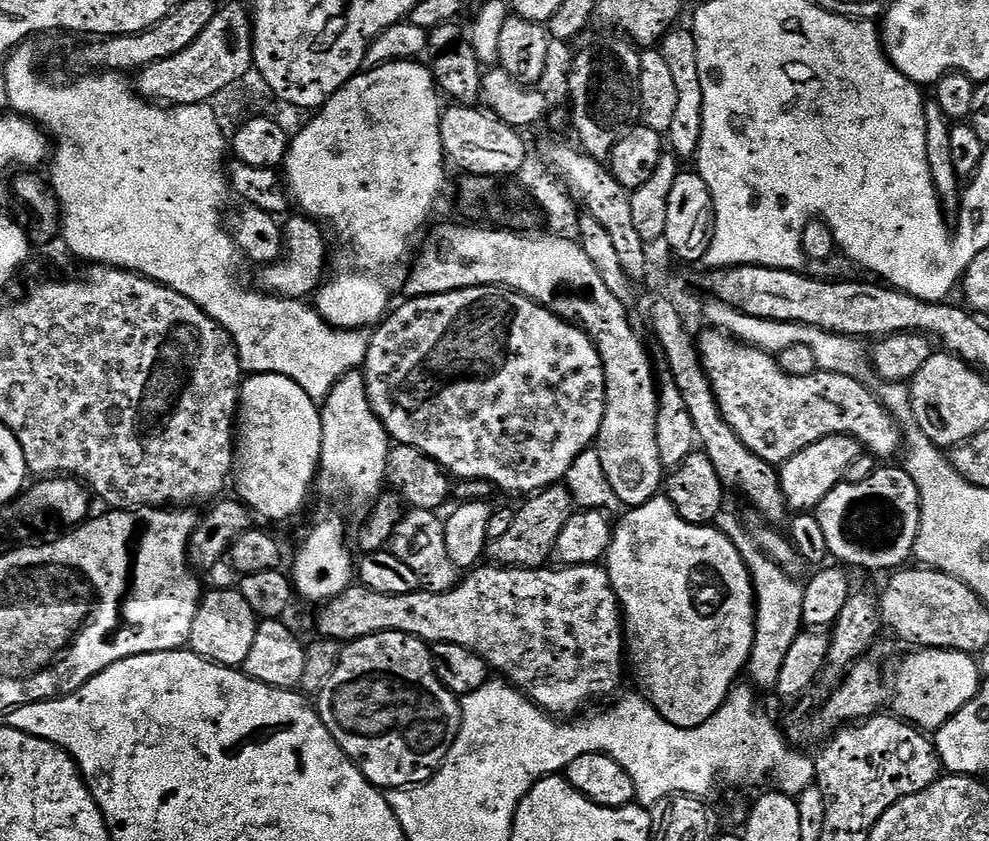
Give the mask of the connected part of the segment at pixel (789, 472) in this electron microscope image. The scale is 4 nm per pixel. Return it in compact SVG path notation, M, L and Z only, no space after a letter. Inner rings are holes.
M827 436L779 465L780 485L789 509L796 514L808 514L819 508L820 504L839 486L846 469L862 454L862 445L852 436Z

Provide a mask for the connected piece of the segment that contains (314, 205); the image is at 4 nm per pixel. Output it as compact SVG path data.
M395 60L377 68L369 68L347 80L333 96L315 113L316 116L300 133L291 137L288 145L288 159L282 168L286 173L286 183L291 199L300 203L299 211L313 220L323 222L329 229L333 228L358 255L364 260L373 260L376 264L394 264L409 248L412 239L424 228L424 223L432 216L440 195L444 192L444 164L446 157L442 138L440 137L440 114L442 104L436 101L438 89L432 79L432 72L423 63L416 60Z

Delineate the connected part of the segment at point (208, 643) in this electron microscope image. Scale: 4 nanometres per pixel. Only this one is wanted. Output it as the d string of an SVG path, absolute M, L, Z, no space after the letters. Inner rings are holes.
M220 588L217 592L203 593L198 614L194 614L194 626L190 626L187 647L215 664L239 669L246 662L246 654L254 646L254 634L258 618L250 610L246 598L235 588Z

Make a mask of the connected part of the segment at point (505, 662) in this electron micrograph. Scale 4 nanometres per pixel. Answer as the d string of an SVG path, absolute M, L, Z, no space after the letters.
M583 564L582 566L574 566L566 568L563 566L545 566L543 568L501 568L499 566L477 567L475 570L469 571L467 575L461 579L455 588L451 588L449 592L430 592L421 590L414 594L378 594L374 590L363 586L353 586L345 590L342 594L338 594L334 599L327 601L323 605L324 608L317 618L316 624L320 627L319 635L330 640L339 640L347 642L349 640L357 640L358 638L366 638L370 634L378 634L379 632L405 632L411 636L416 636L425 642L432 644L441 644L442 642L454 642L458 646L466 646L470 650L474 650L481 658L488 663L489 669L496 668L501 677L508 683L516 685L532 703L543 708L545 712L557 718L572 718L581 711L579 710L583 704L591 702L595 696L612 696L617 695L616 687L620 684L624 672L626 676L626 637L624 635L624 614L620 610L620 603L616 597L614 586L608 577L607 567L600 564Z

